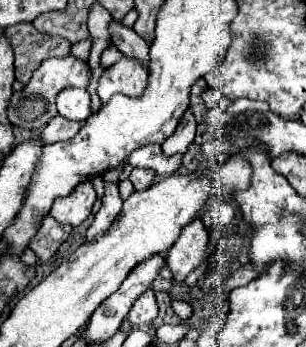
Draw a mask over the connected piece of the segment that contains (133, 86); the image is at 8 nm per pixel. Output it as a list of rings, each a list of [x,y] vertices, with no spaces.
[[[122,57],[114,65],[102,71],[98,79],[98,95],[102,103],[106,103],[114,93],[124,93],[124,95],[140,95],[146,87],[148,81],[148,71],[138,59]]]

